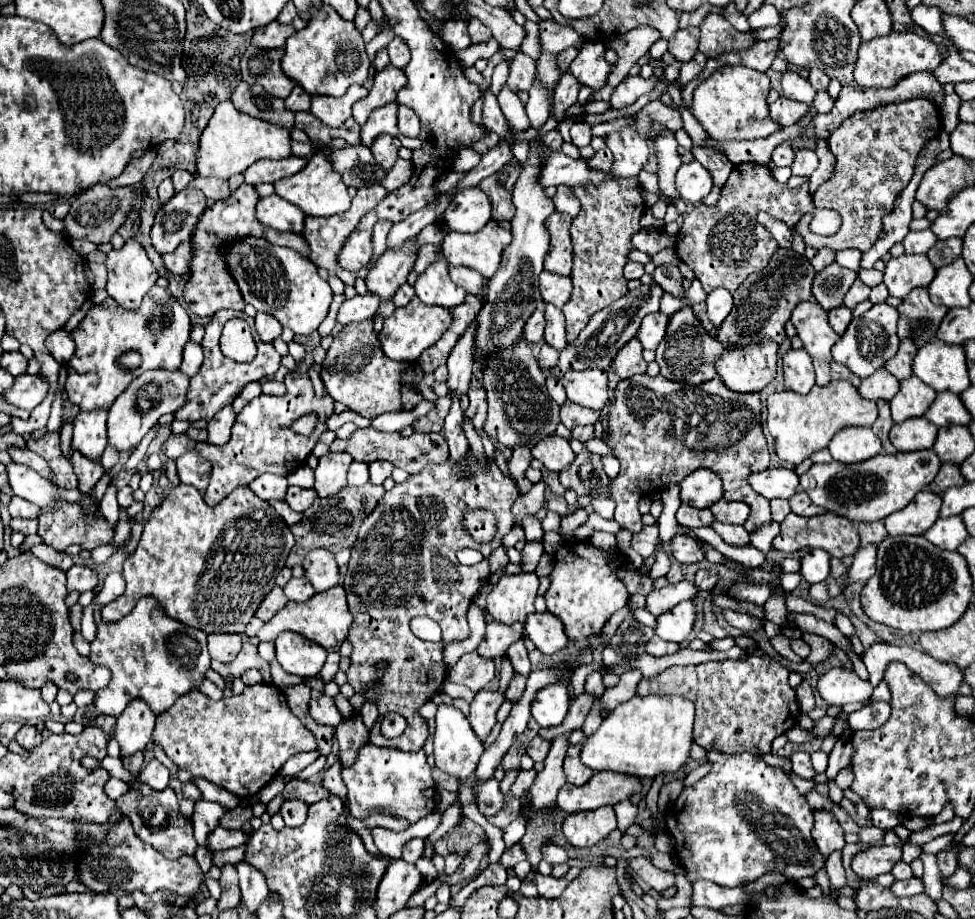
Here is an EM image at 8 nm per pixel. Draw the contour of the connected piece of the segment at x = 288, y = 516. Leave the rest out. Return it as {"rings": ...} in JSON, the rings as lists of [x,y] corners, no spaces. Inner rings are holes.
{"rings":[[[271,500],[269,504],[271,504],[271,506],[275,508],[275,512],[285,520],[285,524],[287,524],[287,526],[293,526],[293,524],[297,524],[297,522],[301,522],[301,520],[303,520],[303,514],[293,512],[293,510],[285,504],[285,500]]]}

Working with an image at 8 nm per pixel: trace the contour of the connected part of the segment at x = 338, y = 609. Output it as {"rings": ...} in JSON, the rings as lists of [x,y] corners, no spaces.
{"rings":[[[335,586],[327,592],[319,592],[313,598],[309,598],[307,602],[289,602],[283,612],[277,612],[277,616],[273,616],[273,620],[269,620],[259,632],[257,638],[261,642],[273,642],[283,630],[291,630],[297,634],[303,634],[305,638],[317,642],[319,646],[323,646],[325,650],[331,650],[335,646],[339,646],[341,642],[345,642],[347,634],[349,634],[349,626],[353,624],[353,614],[347,608],[347,594],[343,590],[343,586]]]}

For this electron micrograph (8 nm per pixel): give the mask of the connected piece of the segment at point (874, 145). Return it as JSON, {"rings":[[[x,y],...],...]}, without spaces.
{"rings":[[[927,98],[885,104],[873,110],[849,116],[831,136],[829,150],[837,158],[833,176],[815,192],[815,208],[829,208],[841,214],[843,224],[833,236],[819,236],[809,230],[811,214],[801,216],[795,226],[807,246],[845,250],[857,248],[867,252],[883,230],[883,216],[893,210],[895,198],[909,184],[915,172],[915,160],[925,144],[941,130],[939,108]]]}

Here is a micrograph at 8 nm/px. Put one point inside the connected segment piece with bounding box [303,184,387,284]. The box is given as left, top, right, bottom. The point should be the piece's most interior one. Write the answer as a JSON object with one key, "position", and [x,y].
{"position":[325,235]}

